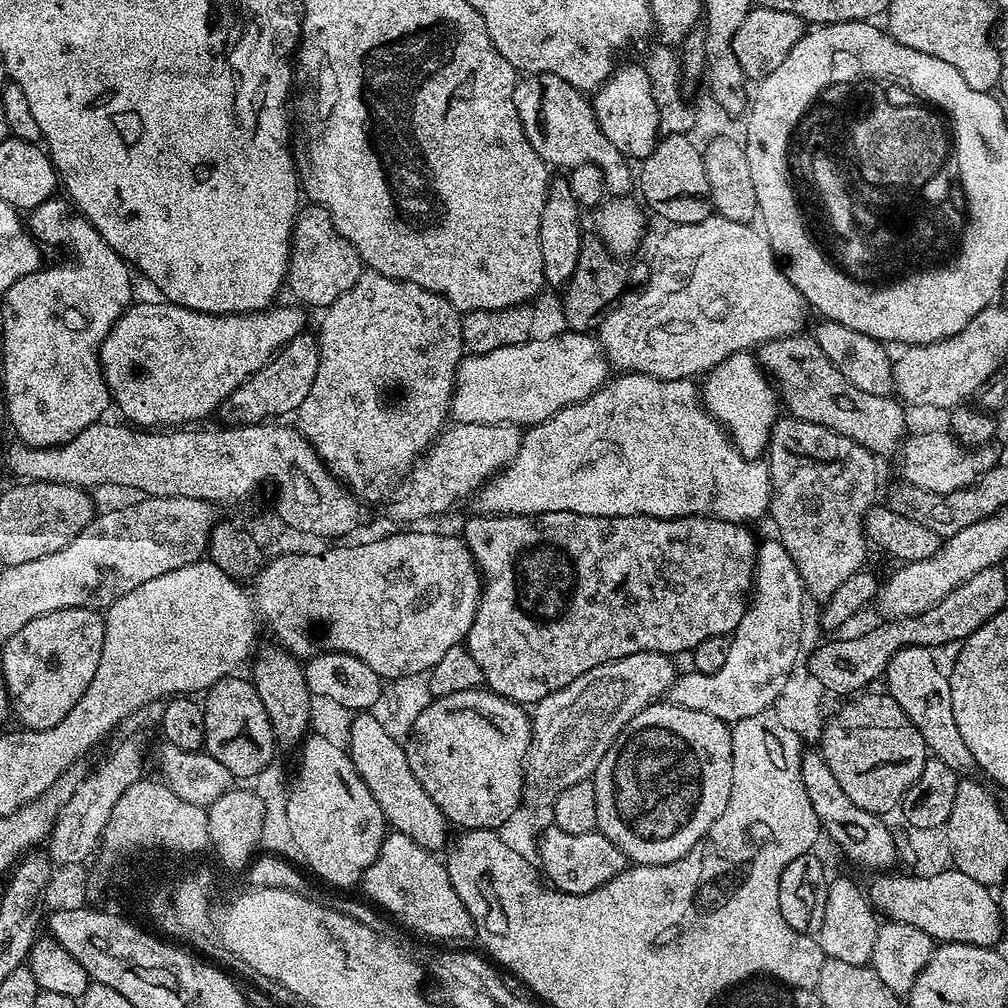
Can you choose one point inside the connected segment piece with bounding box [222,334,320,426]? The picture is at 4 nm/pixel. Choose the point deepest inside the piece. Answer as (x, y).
(280, 387)

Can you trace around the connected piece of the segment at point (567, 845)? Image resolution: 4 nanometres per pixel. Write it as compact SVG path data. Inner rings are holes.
M555 826L547 827L538 839L539 867L544 867L543 875L548 875L547 883L558 892L566 894L590 894L590 890L598 890L610 878L614 878L626 867L626 857L610 838L606 838L600 831L586 834L566 834L566 830Z

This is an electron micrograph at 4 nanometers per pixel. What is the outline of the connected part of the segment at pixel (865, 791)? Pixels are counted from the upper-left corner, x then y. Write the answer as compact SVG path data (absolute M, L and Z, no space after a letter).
M857 695L833 716L831 713L818 739L818 751L854 806L862 806L867 812L888 814L884 812L895 809L906 790L918 782L918 774L922 774L922 766L930 759L930 753L922 734L918 734L914 722L906 718L902 706L892 696L868 695Z

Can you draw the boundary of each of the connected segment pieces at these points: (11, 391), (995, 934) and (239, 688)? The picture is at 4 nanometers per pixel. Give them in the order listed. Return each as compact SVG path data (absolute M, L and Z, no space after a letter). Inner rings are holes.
M53 198L42 202L42 206L31 209L27 217L26 224L33 236L41 245L53 244L56 248L69 248L72 251L73 260L69 264L64 264L61 268L41 267L39 272L26 274L26 278L18 278L10 290L2 298L4 304L4 400L8 403L8 420L12 423L12 428L16 431L15 439L19 443L26 444L30 448L55 448L58 444L64 444L74 434L86 430L86 426L97 423L100 416L107 408L110 408L110 397L108 394L108 383L104 380L104 372L100 369L100 348L104 345L104 340L110 334L110 330L116 325L116 319L122 315L125 308L133 303L132 296L132 276L128 261L123 260L109 244L98 234L98 230L85 218L75 211L73 205L64 198Z
M950 867L944 873L935 874L934 877L918 877L913 874L906 876L888 876L892 874L876 874L872 885L867 885L866 895L873 908L881 917L897 924L914 926L940 944L969 944L979 948L995 949L1000 935L1006 927L1001 919L1000 905L993 889L987 888L982 882L974 882L974 878L962 874L957 868Z
M240 674L227 676L207 689L202 703L206 718L203 751L222 762L230 774L235 778L251 778L273 763L272 755L278 752L276 736L272 733L266 706L262 706L262 698L258 698L258 690L251 679L244 677L243 680Z

